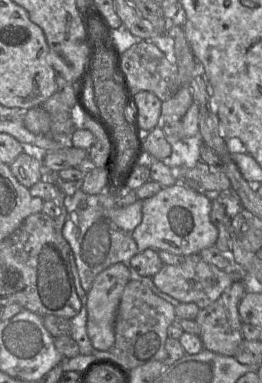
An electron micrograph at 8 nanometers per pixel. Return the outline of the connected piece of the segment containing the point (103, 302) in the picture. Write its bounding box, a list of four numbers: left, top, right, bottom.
[87,263,130,351]

